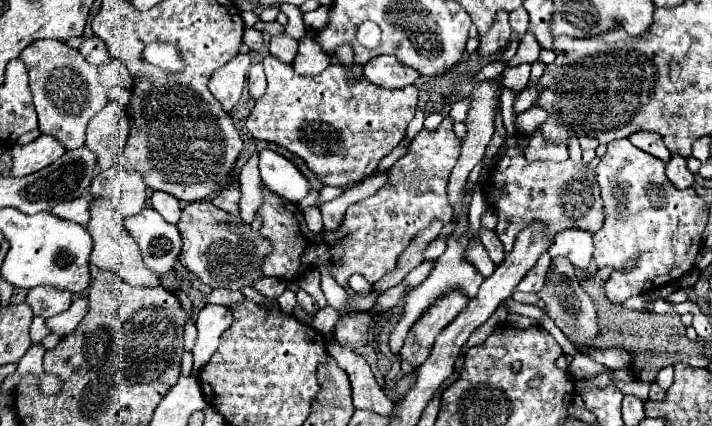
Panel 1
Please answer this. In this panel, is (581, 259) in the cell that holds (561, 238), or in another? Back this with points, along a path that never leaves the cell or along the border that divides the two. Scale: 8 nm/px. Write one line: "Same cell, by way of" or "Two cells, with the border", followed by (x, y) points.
Same cell, by way of (580, 256)

